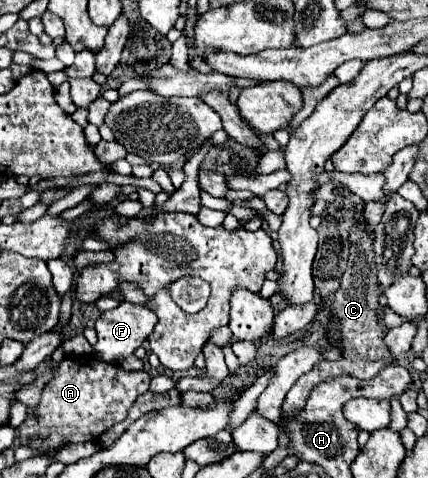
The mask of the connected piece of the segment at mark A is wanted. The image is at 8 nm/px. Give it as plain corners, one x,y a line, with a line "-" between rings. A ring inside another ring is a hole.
93,355
65,357
53,381
45,385
41,403
35,409
29,409
27,419
21,423
21,443
47,453
49,447
61,449
71,443
93,441
127,417
133,401
149,389
149,381
151,377
143,369
125,371
119,365
97,361
-
31,437
33,441
29,441

